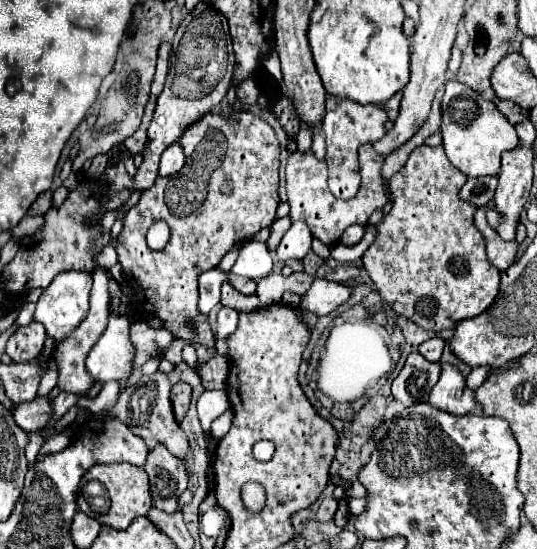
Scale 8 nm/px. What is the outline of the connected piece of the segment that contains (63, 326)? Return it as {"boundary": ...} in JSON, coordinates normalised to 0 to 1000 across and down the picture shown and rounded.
{"boundary":[[[114,494],[102,501],[95,519],[76,534],[65,563],[65,585],[80,588],[88,610],[99,614],[106,625],[140,599],[166,566],[166,530],[169,530],[169,497],[158,494]]]}

